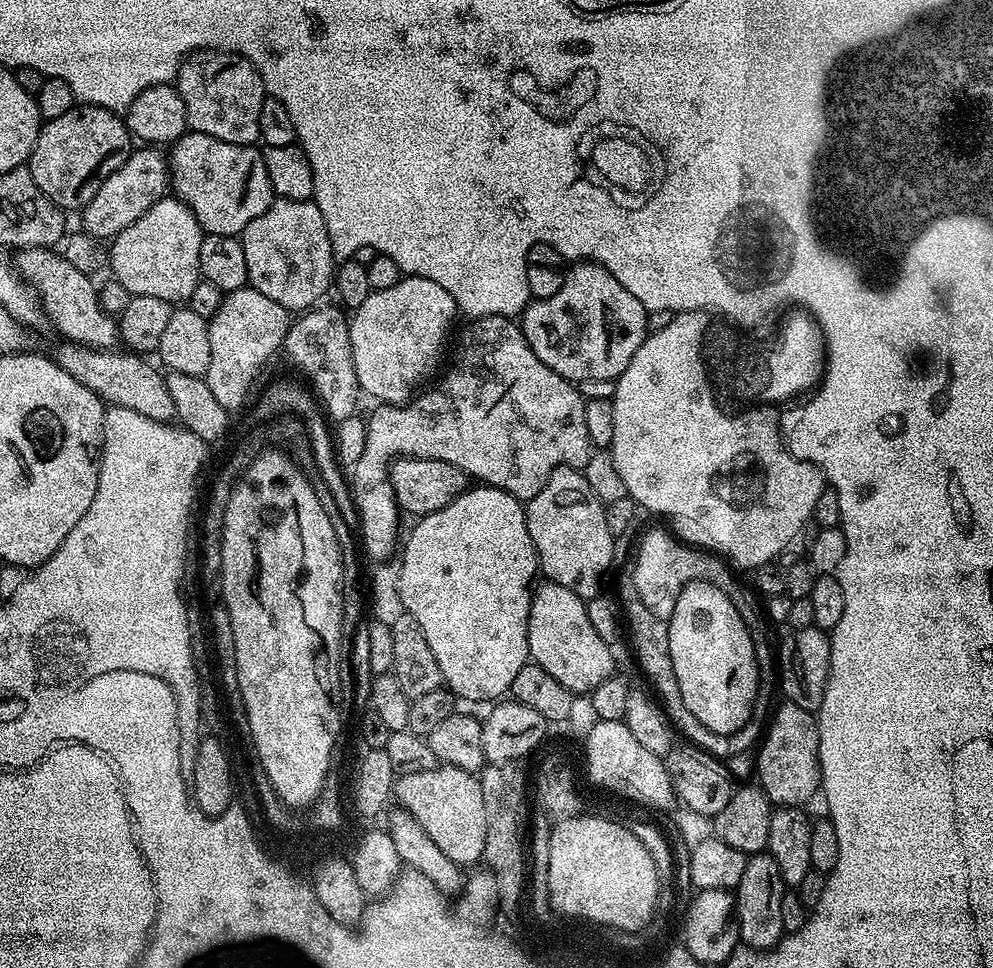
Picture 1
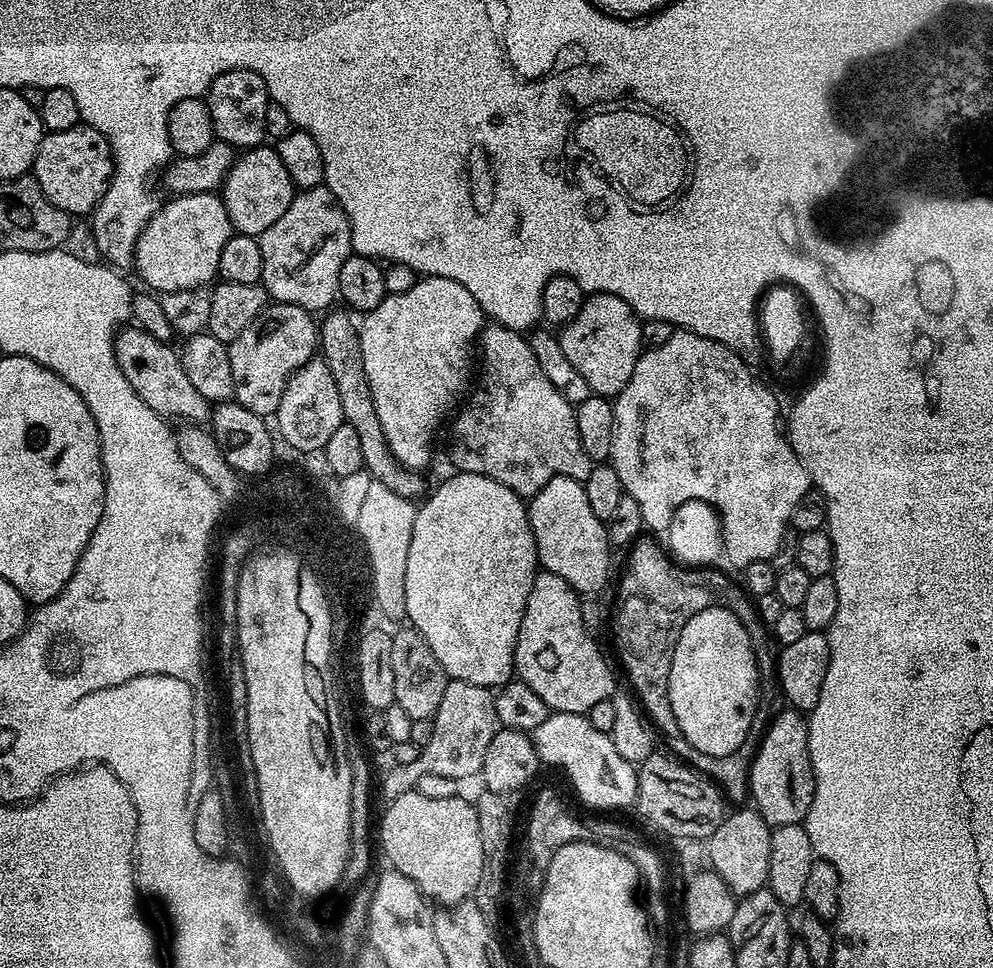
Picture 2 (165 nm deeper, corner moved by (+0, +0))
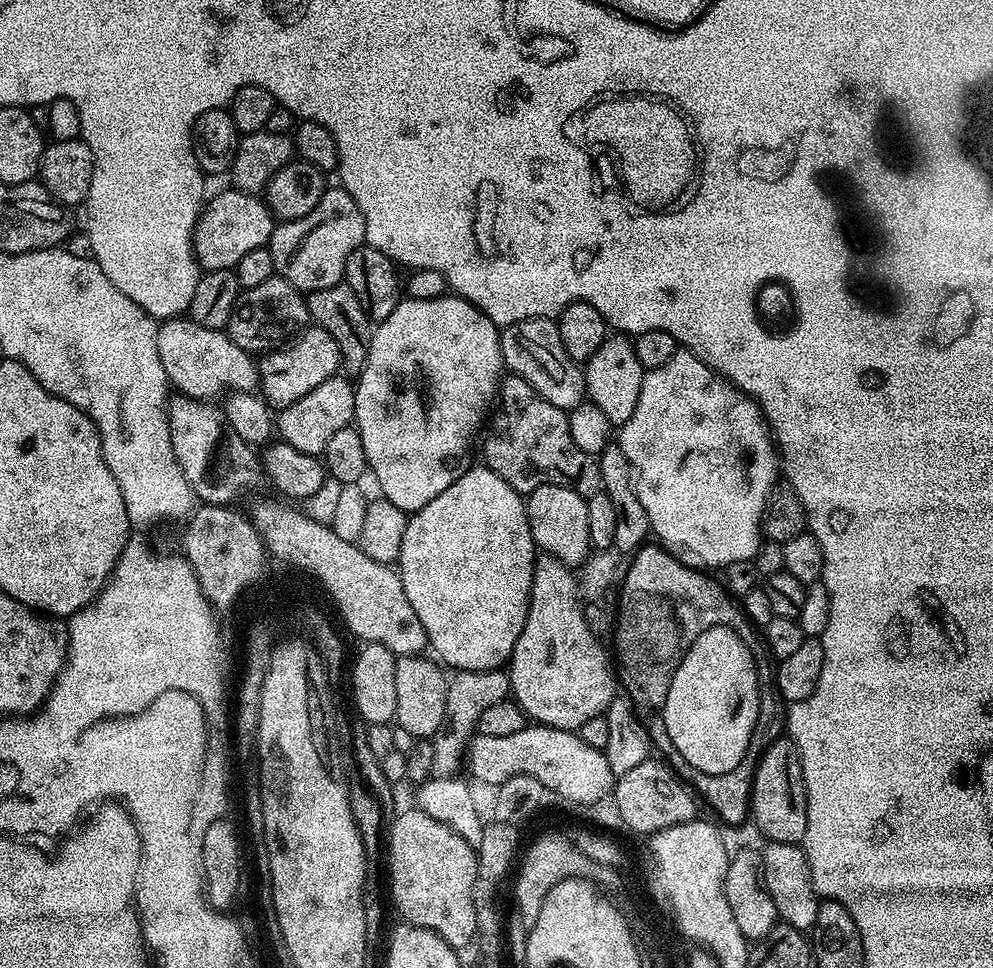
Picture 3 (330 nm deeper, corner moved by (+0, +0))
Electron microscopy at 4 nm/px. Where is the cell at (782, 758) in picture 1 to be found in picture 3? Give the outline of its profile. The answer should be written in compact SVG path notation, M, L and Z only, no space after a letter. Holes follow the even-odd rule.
M777 738L764 750L752 779L750 816L773 844L800 844L806 834L806 786L800 755L788 738Z

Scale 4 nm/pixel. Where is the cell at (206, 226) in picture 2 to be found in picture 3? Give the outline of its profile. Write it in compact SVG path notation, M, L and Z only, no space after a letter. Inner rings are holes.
M227 190L220 192L216 197L209 199L205 203L202 211L199 213L196 221L196 230L194 233L194 255L197 265L204 272L213 272L214 270L235 269L238 262L242 262L245 254L250 254L250 250L258 250L265 247L272 236L274 227L274 217L267 203L259 195L250 192L238 192Z

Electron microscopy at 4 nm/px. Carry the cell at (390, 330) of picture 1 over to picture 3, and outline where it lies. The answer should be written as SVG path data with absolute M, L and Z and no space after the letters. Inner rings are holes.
M445 294L438 298L422 298L421 300L401 299L395 310L385 320L379 321L375 325L372 341L368 347L366 366L354 384L356 389L354 427L362 438L362 450L366 450L368 466L378 474L383 499L393 503L401 511L411 514L422 506L426 506L426 502L438 498L438 494L442 494L442 490L446 490L446 486L450 486L466 471L466 465L469 463L469 461L467 462L467 452L472 448L472 439L475 438L476 431L478 431L477 436L481 431L482 425L497 399L498 389L502 383L504 359L500 353L500 333L501 329L489 316L482 314L482 310L478 310L471 302L463 300L455 294Z

